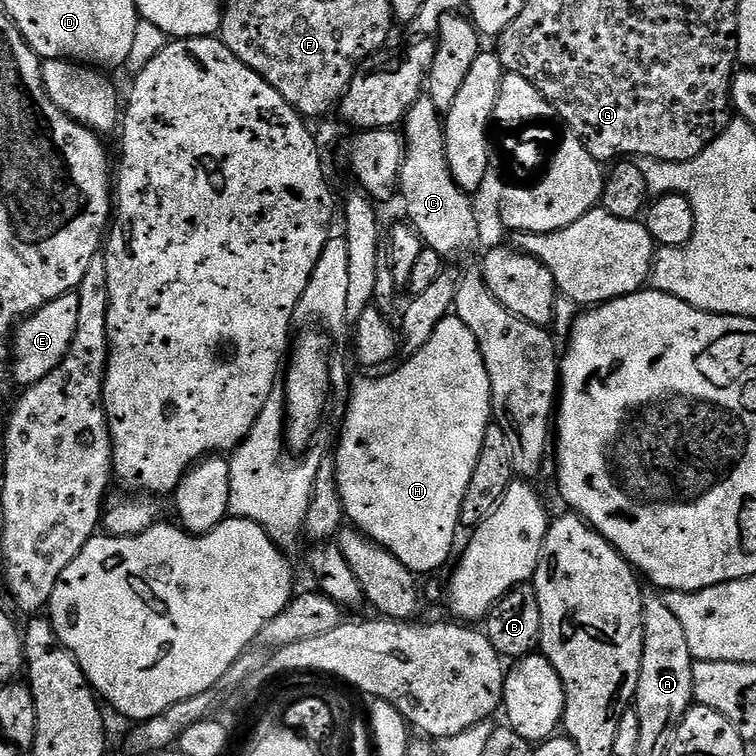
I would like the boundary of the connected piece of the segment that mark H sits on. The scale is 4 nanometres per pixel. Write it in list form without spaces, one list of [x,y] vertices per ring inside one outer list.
[[[454,314],[442,318],[422,350],[403,362],[401,368],[385,376],[372,374],[369,380],[360,380],[353,386],[334,459],[347,523],[394,554],[402,566],[423,574],[436,572],[453,559],[456,528],[461,527],[462,498],[466,498],[466,486],[470,486],[470,474],[474,474],[482,438],[486,438],[492,420],[490,374],[486,374],[470,326]]]

